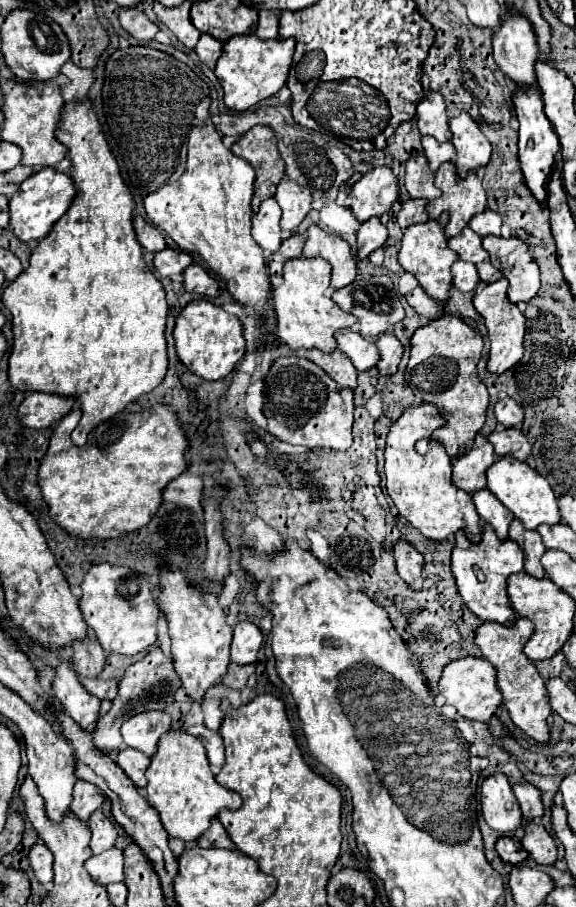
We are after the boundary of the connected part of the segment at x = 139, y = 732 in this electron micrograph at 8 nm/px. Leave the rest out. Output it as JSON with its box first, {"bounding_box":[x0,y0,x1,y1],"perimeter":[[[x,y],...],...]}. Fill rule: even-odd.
{"bounding_box":[120,711,172,757],"perimeter":[[[144,711],[130,717],[122,725],[120,733],[124,737],[126,747],[138,749],[150,757],[156,751],[160,735],[170,729],[170,721],[172,719],[164,711]]]}

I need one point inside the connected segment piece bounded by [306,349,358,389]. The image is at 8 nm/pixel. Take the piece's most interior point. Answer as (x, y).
(335, 364)

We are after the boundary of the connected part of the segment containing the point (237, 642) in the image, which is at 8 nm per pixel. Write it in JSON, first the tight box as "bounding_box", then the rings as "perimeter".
{"bounding_box":[230,621,262,665],"perimeter":[[[244,621],[234,627],[234,639],[230,649],[230,659],[236,665],[248,665],[256,661],[258,649],[262,645],[262,633],[256,625]]]}

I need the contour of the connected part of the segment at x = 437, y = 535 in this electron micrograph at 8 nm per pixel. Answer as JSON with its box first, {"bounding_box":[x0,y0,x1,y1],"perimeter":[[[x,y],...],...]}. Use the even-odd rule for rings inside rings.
{"bounding_box":[384,403,482,543],"perimeter":[[[420,403],[410,405],[404,409],[404,413],[394,421],[390,427],[390,433],[386,437],[386,449],[384,449],[384,473],[386,473],[386,489],[392,497],[398,513],[416,527],[424,537],[432,541],[444,541],[446,537],[454,535],[458,529],[466,533],[468,539],[478,543],[480,539],[480,527],[482,519],[478,519],[476,507],[470,499],[470,493],[458,489],[452,483],[452,461],[446,455],[444,447],[438,441],[432,441],[430,435],[434,429],[442,427],[444,419],[436,405],[432,403]],[[418,439],[428,439],[428,453],[420,455],[414,449],[414,443]]]}

